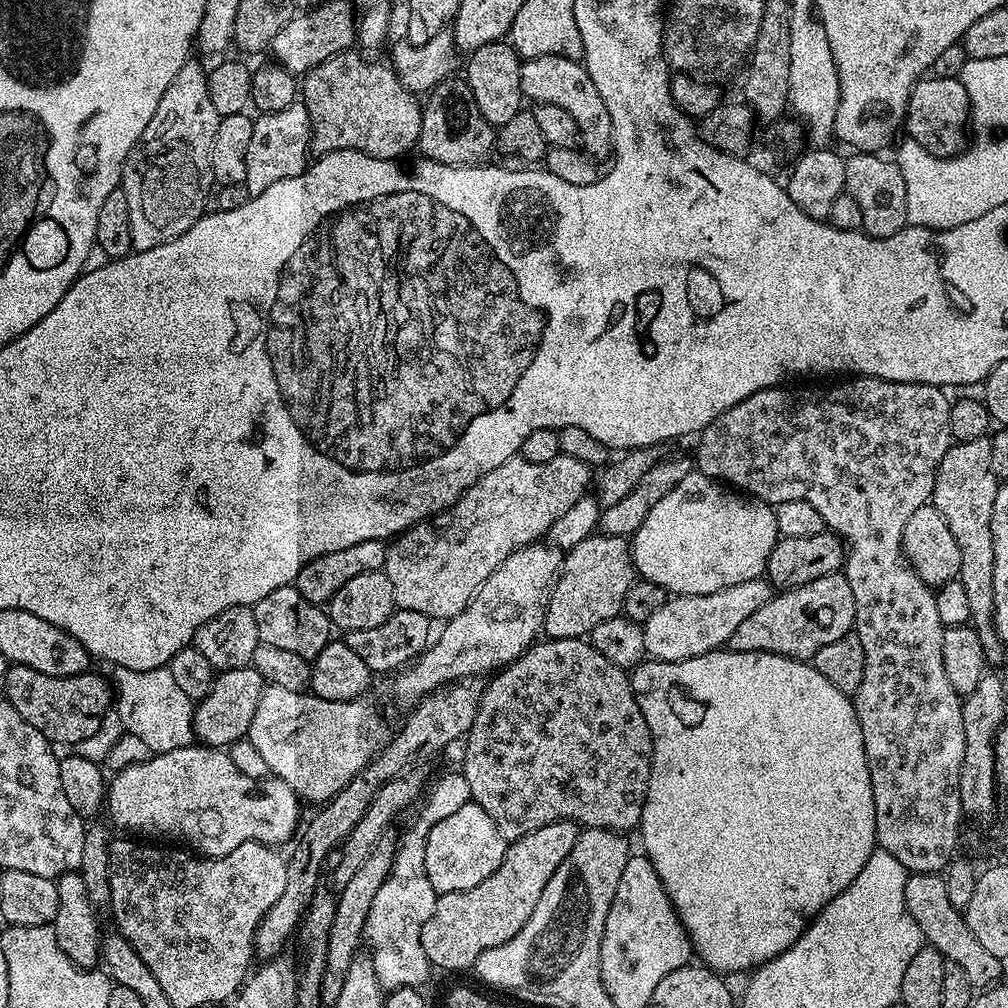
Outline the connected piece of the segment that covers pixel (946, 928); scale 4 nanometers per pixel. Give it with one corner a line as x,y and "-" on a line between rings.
935,872
911,873
906,882
904,897
906,910
910,918
914,918
925,941
931,947
937,948
944,955
945,961
957,964
962,974
970,978
973,989
983,990
1001,983
1002,962
978,943
978,938
970,934
970,926
966,926
963,915
954,906
950,906
950,897
946,895
946,882
943,875

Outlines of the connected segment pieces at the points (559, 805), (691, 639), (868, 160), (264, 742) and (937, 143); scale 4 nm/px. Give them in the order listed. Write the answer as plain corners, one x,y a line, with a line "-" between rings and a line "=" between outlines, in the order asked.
541,639
533,643
531,648
527,648
517,660
499,669
484,685
478,714
474,714
474,726
470,726
462,747
464,747
462,771
466,782
470,782
472,800
478,806
482,806
486,814
490,814
494,826
498,826
498,834
502,834
506,842
522,838
530,834
530,830
542,830
542,826
550,826
550,822
559,820
575,820
584,828
601,828
621,834
631,833
631,828
633,831
640,827
644,795
646,786
650,782
650,766
652,765
650,726
646,726
646,718
642,718
642,710
634,698
629,673
625,669
614,666
614,662
610,662
603,654
598,654
598,650
594,650
594,646
587,639
=
761,578
738,582
738,586
726,586
726,590
714,590
714,594
672,596
643,624
644,651
654,660
678,662
723,649
734,629
745,618
750,618
754,610
766,606
773,595
767,579
=
856,152
845,159
847,192
858,202
858,210
862,210
863,231
869,236
889,236
898,234
908,224
908,203
906,202
906,178
902,178
902,170
896,165
895,159
883,160
883,155
874,152
=
267,685
258,698
258,710
250,722
247,740
254,742
258,754
266,761
269,773
275,779
289,784
301,801
320,800
327,802
343,790
374,756
372,731
376,728
376,712
363,699
346,702
326,702
308,692
282,690
282,686
=
929,75
912,87
908,113
902,124
906,129
907,139
918,142
930,154
935,156
959,156
970,140
970,117
972,107
959,78
938,78

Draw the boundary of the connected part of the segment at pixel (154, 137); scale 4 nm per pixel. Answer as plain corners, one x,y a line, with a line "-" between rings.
189,58
182,70
174,74
174,82
166,86
166,94
162,94
162,102
158,102
158,110
154,110
150,126
146,126
142,138
128,153
124,168
120,172
119,187
126,194
126,206
130,209
130,238
133,249
137,252
162,246
186,234
186,230
190,230
190,226
194,226
194,222
198,222
198,218
205,215
210,204
210,193
214,188
212,147
214,134
218,134
220,115
210,103
208,72
199,62
201,63
199,59

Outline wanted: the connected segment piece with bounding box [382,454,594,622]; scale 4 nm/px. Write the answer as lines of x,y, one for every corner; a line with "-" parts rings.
518,454
511,456
502,466
490,470
477,484
470,486
461,496
435,516
420,520
413,528
407,528
388,544
386,562
382,571
394,586
397,609
418,610
433,622
447,622
457,616
471,602
474,594
506,562
511,552
537,543
547,537
550,526
589,491
594,476
588,465
561,454
550,462
526,462

